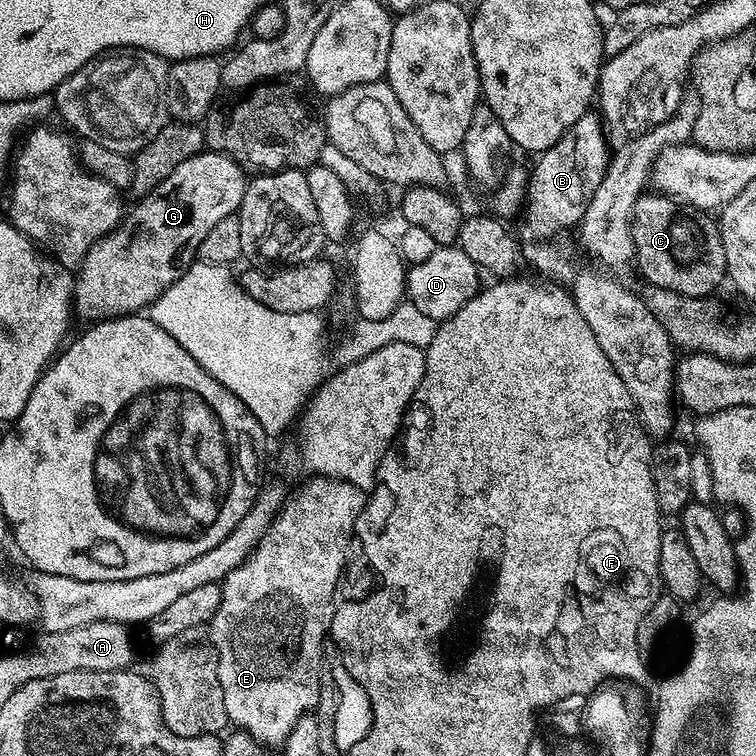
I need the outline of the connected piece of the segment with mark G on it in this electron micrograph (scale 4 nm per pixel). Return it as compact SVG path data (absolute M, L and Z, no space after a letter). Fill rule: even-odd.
M205 150L194 158L188 158L158 186L154 186L146 196L139 197L136 209L127 213L119 228L109 236L103 236L91 250L84 255L74 276L72 302L74 312L84 322L111 320L113 316L131 316L140 314L158 299L168 287L197 259L196 251L202 246L202 238L210 234L216 223L222 218L239 213L244 191L248 189L245 169L225 152Z

